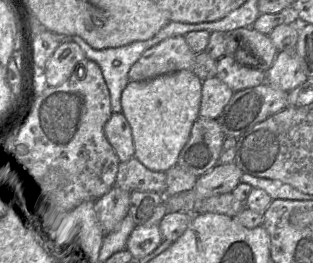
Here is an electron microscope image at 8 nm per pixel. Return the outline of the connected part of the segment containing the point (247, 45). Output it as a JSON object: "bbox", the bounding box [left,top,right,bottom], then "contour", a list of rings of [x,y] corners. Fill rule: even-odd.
{"bbox":[225,27,278,72],"contour":[[[252,27],[238,28],[226,35],[225,55],[236,55],[237,61],[244,67],[266,72],[272,66],[277,54],[278,51],[269,35],[262,34]],[[251,56],[258,58],[259,62]]]}

